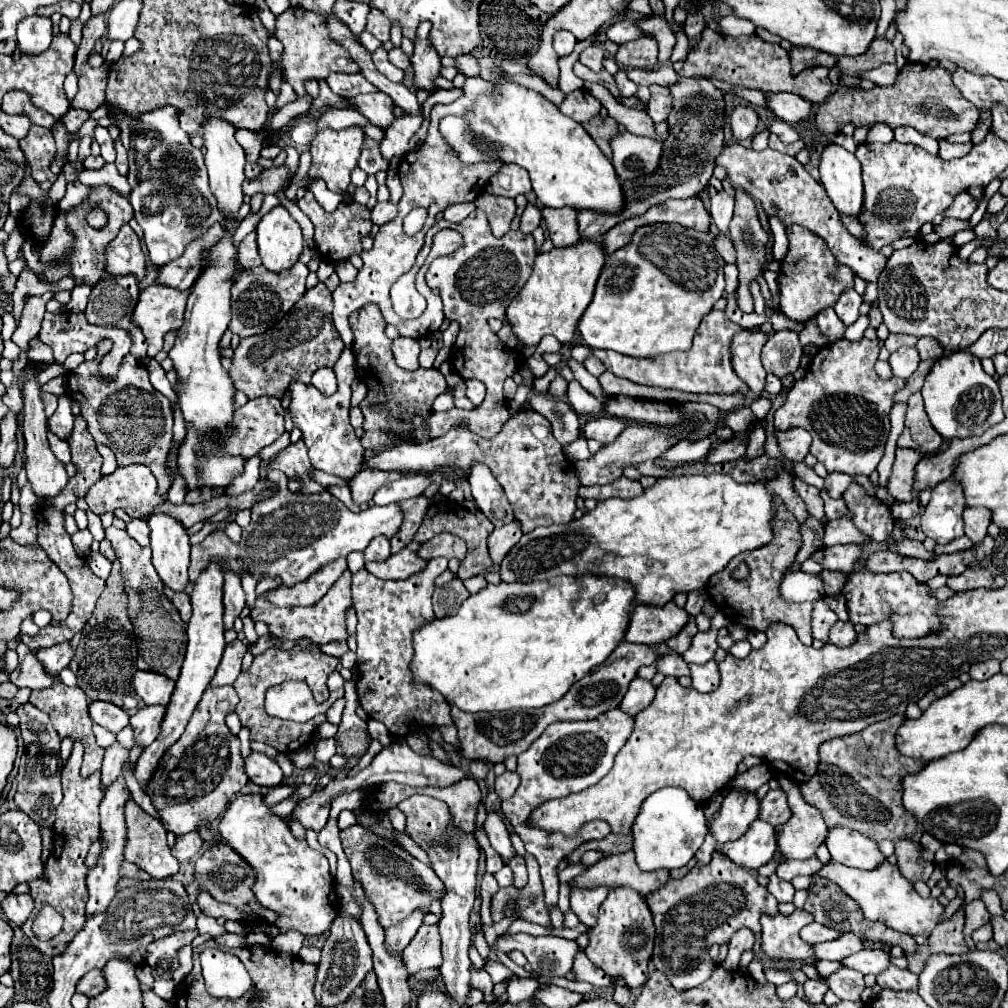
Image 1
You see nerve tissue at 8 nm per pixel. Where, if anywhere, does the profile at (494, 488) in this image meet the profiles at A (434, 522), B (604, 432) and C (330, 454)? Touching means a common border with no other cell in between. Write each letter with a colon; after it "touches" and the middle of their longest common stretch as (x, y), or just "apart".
A: touches (486, 517)
B: apart
C: apart

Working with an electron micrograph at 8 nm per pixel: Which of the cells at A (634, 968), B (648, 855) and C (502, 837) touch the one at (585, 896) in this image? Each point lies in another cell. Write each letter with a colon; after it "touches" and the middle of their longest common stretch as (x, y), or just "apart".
A: touches (599, 908)
B: apart
C: apart

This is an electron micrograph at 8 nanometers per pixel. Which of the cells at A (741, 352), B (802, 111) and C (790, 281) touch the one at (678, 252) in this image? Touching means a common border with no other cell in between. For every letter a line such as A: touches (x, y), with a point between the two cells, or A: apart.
A: apart
B: apart
C: apart

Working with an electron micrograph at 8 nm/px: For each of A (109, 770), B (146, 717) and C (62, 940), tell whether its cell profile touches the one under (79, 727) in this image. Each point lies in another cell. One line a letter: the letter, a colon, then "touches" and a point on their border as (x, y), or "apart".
A: touches (102, 759)
B: apart
C: touches (82, 761)

